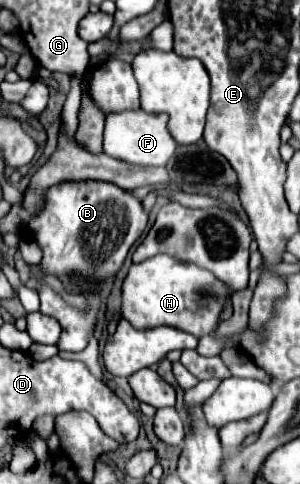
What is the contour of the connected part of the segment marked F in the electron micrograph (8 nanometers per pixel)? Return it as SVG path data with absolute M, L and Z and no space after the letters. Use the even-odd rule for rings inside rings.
M142 109L108 113L104 129L104 153L134 165L166 165L172 157L172 151L176 151L176 141L172 139L166 123L166 113L146 113Z

